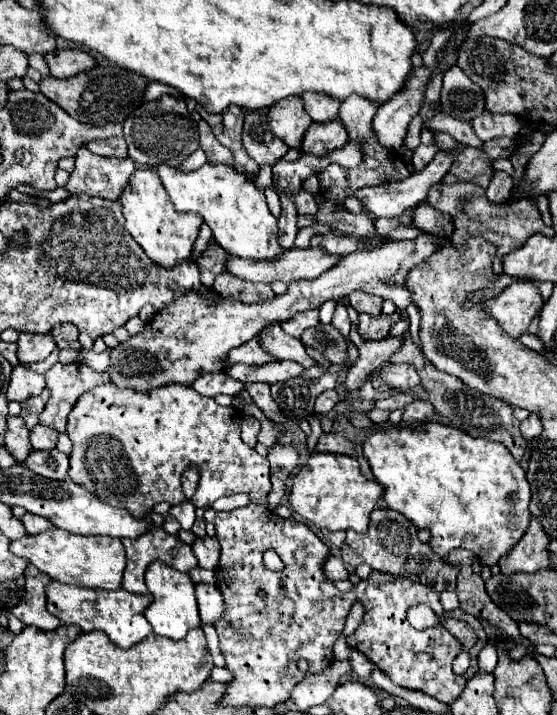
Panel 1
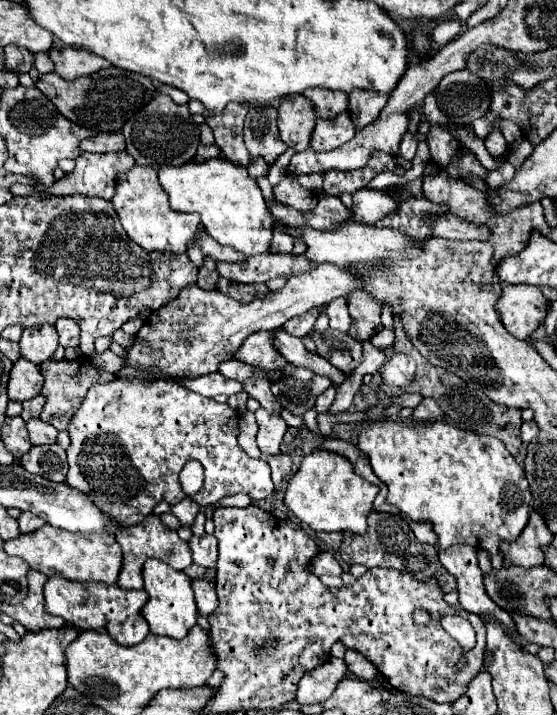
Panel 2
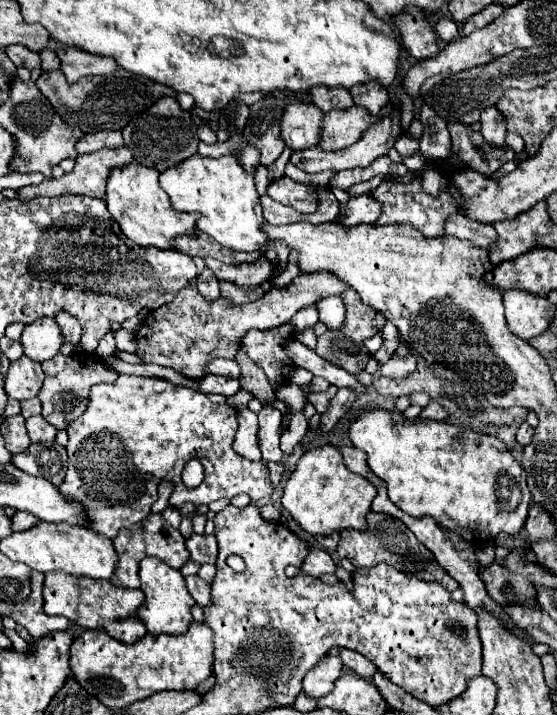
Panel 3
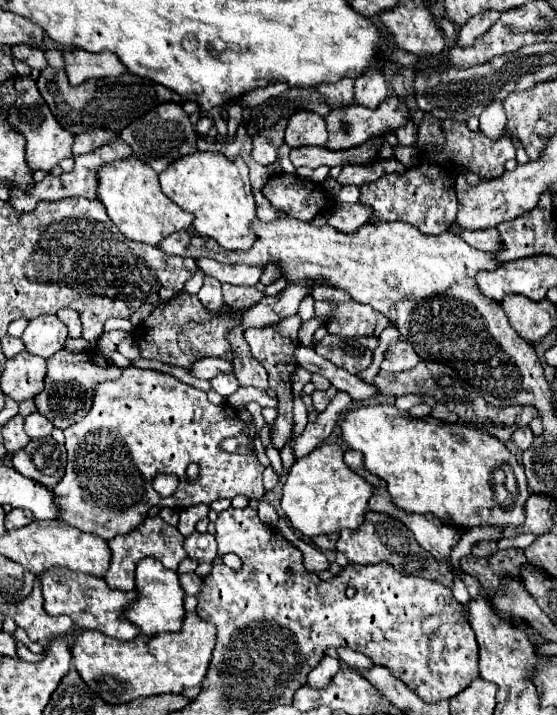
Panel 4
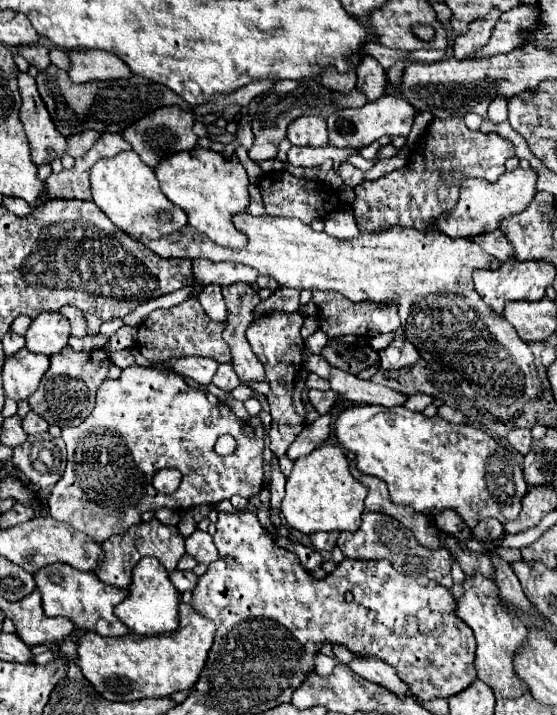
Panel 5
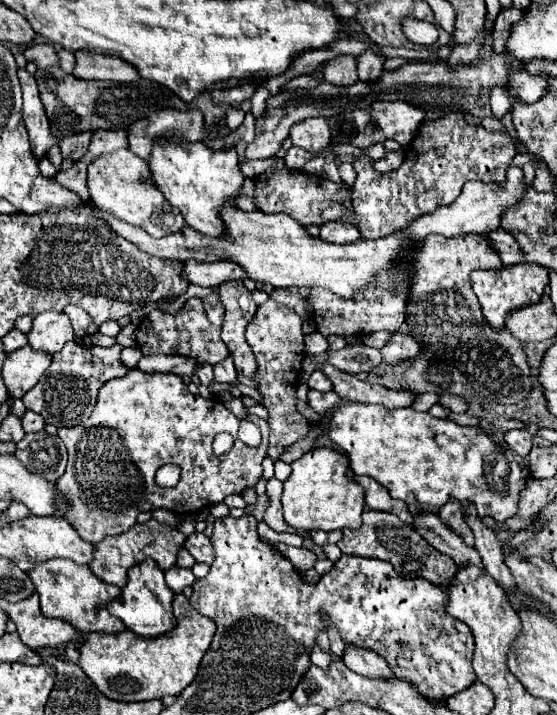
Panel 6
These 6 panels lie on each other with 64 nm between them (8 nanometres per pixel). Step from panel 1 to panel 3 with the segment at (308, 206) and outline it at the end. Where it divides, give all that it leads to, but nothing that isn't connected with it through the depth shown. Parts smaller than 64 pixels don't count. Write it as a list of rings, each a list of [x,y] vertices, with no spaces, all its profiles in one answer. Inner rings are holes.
[[[284,176],[280,180],[274,180],[268,186],[268,196],[286,204],[286,206],[292,206],[294,210],[300,210],[304,214],[314,212],[316,204],[318,204],[318,194],[316,194],[314,186],[298,184],[288,176]]]

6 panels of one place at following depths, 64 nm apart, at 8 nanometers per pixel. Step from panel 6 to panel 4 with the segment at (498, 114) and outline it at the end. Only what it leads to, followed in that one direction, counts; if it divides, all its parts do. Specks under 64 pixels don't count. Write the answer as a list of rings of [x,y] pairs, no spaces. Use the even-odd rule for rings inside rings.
[[[502,102],[490,104],[490,106],[480,114],[480,132],[484,132],[488,138],[492,138],[492,140],[502,138],[504,126],[506,126],[506,116],[504,116]]]

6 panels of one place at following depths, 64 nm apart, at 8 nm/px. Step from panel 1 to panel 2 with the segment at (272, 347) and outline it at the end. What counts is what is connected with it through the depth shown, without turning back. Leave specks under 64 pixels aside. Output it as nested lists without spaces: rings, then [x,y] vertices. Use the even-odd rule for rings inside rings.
[[[278,328],[274,332],[274,346],[276,350],[292,364],[296,366],[304,366],[308,370],[314,370],[316,374],[320,376],[328,376],[334,384],[342,384],[344,382],[344,374],[334,368],[328,360],[320,358],[318,354],[310,354],[304,344],[302,344],[302,338],[296,338],[296,336],[290,336],[288,332],[284,332],[282,328]]]

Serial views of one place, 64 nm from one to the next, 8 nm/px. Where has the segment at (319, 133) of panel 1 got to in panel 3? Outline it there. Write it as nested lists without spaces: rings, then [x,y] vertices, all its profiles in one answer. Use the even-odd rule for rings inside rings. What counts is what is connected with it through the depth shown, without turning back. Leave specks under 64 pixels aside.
[[[352,106],[348,110],[334,110],[324,116],[322,122],[322,132],[320,132],[320,142],[318,148],[322,150],[340,150],[350,144],[354,144],[360,134],[378,120],[368,116],[366,110],[360,106]],[[366,116],[366,118],[364,118]]]

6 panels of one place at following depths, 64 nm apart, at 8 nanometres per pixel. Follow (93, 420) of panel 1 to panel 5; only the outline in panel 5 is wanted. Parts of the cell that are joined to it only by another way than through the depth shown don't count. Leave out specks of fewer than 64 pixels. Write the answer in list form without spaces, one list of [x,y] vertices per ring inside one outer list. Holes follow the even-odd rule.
[[[138,364],[128,366],[122,370],[118,380],[104,380],[104,384],[100,384],[96,406],[80,426],[62,430],[62,440],[66,442],[68,450],[68,464],[62,480],[56,482],[52,496],[48,498],[48,514],[56,520],[68,522],[80,532],[86,532],[94,540],[104,542],[110,536],[124,534],[130,526],[140,524],[146,510],[188,510],[198,504],[218,504],[234,494],[250,500],[252,496],[260,494],[264,480],[262,438],[264,428],[258,418],[250,416],[248,420],[240,420],[226,404],[210,404],[206,394],[186,384],[180,374],[160,372],[156,368],[144,368]],[[244,426],[250,426],[254,436],[246,436]],[[222,434],[230,434],[238,440],[238,448],[230,456],[218,456],[214,452],[214,444]],[[162,468],[176,468],[182,472],[180,488],[174,494],[160,494],[152,488],[152,478]]]

